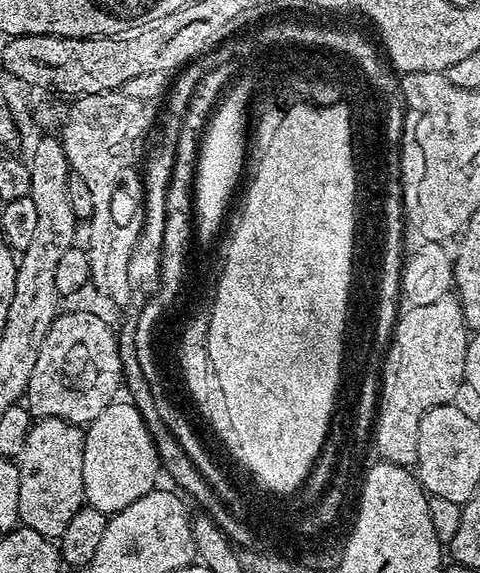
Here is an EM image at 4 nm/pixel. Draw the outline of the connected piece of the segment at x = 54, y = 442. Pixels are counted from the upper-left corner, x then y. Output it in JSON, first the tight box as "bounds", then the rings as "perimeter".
{"bounds":[18,418,85,540],"perimeter":[[[40,418],[34,423],[25,440],[25,448],[18,456],[21,472],[21,512],[19,520],[22,525],[33,528],[33,532],[41,532],[41,536],[57,540],[65,532],[69,520],[77,516],[77,512],[85,505],[83,496],[83,435],[84,431],[72,422],[60,418]]]}

